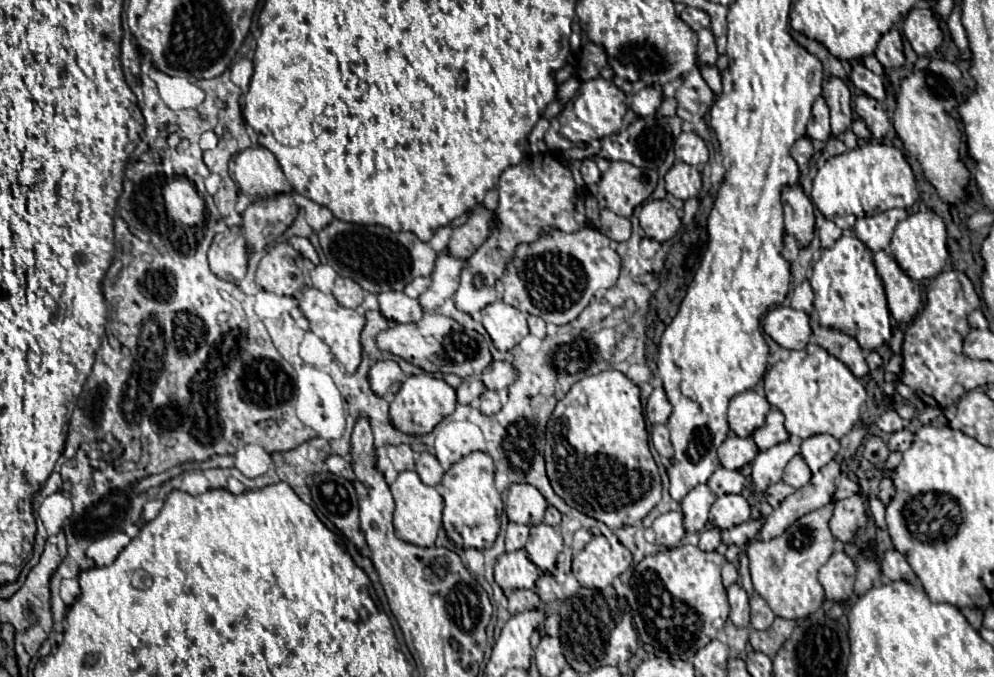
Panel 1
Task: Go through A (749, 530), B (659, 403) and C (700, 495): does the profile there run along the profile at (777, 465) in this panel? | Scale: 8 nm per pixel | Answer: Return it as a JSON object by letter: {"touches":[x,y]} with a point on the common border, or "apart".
{"A":"apart","B":"apart","C":"apart"}

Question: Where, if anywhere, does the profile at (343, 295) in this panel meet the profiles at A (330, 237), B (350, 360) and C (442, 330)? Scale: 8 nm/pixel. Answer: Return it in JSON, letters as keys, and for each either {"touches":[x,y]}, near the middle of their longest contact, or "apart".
{"A":{"touches":[353,280]},"B":{"touches":[342,304]},"C":"apart"}

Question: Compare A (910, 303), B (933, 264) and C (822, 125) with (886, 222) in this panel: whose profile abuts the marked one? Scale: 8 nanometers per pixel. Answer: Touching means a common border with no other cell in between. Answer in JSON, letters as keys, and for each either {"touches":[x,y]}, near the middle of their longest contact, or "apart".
{"A":{"touches":[880,250]},"B":{"touches":[893,230]},"C":"apart"}

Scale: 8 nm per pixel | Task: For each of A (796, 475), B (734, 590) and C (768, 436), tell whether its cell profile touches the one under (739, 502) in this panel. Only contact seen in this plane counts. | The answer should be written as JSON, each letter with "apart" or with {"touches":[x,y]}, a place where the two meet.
{"A":"apart","B":"apart","C":"apart"}

